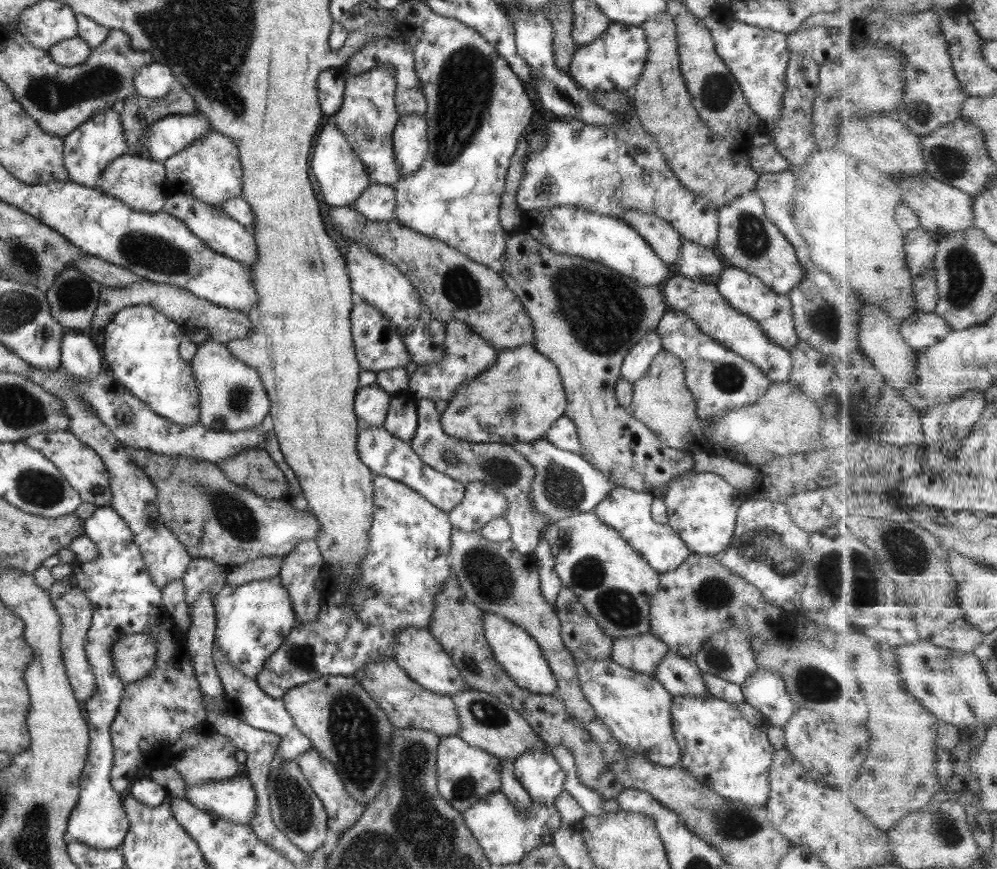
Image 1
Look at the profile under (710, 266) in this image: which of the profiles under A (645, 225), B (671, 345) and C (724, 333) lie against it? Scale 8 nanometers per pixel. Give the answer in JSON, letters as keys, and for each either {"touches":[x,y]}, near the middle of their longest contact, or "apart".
{"A":{"touches":[678,251]},"B":"apart","C":{"touches":[695,281]}}

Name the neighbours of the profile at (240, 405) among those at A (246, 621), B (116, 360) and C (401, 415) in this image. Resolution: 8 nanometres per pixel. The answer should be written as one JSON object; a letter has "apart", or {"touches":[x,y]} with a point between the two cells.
{"A":"apart","B":{"touches":[195,390]},"C":"apart"}

